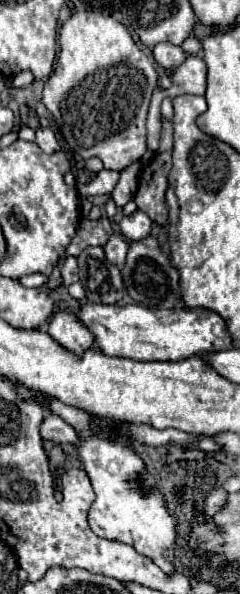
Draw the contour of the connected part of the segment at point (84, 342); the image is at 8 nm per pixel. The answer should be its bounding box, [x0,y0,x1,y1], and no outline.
[48,312,94,356]

